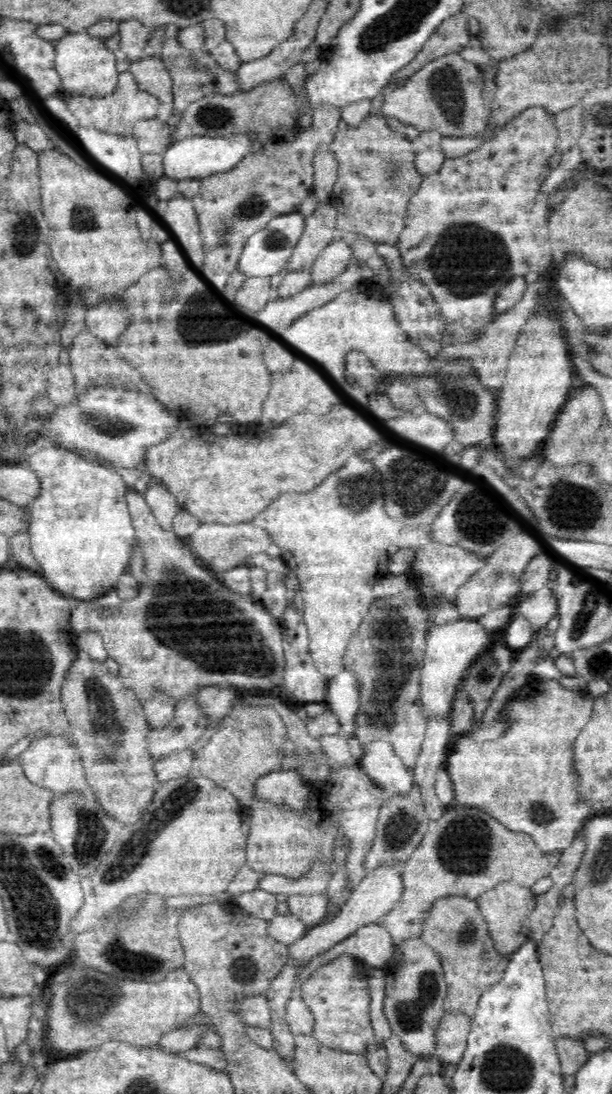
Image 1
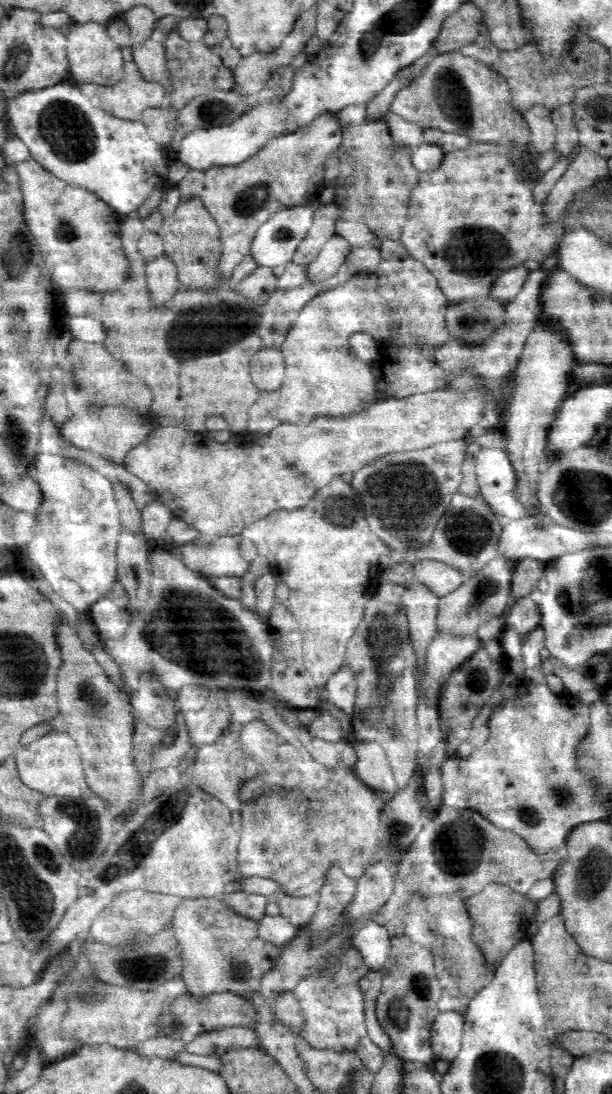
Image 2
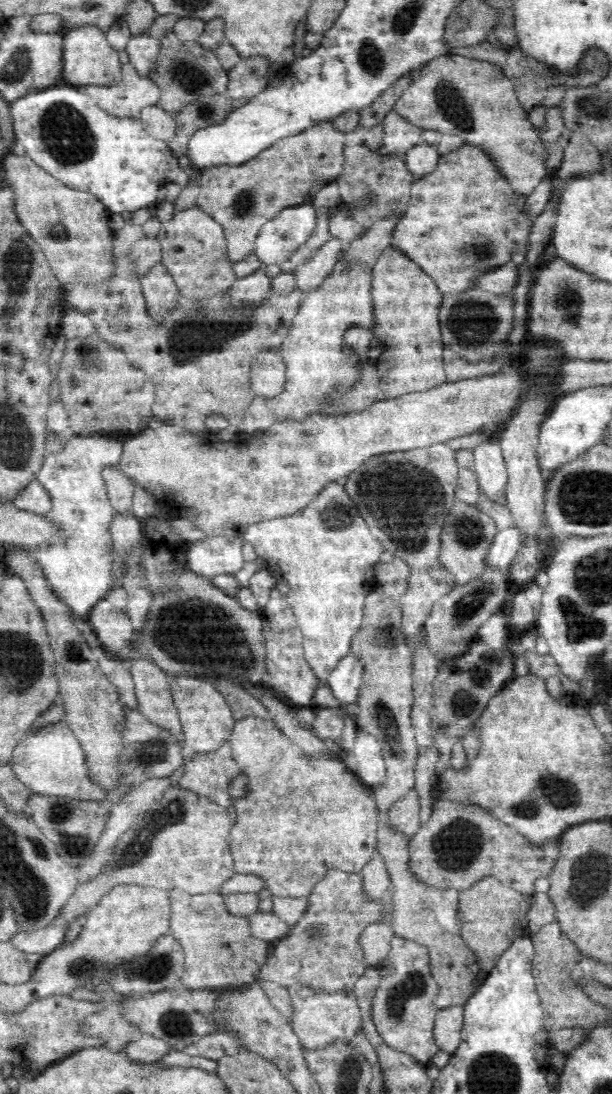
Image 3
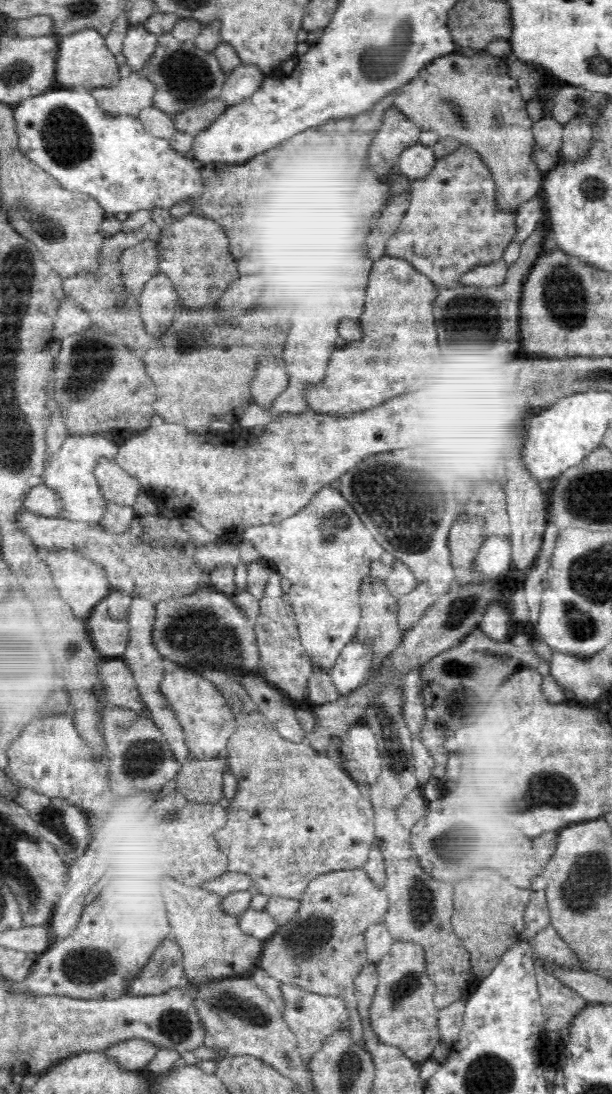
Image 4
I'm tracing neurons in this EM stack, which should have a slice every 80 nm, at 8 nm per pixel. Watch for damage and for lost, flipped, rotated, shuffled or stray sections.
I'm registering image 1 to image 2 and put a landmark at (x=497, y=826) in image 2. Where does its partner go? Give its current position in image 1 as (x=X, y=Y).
(x=503, y=819)

